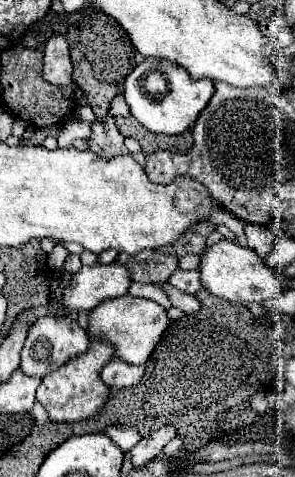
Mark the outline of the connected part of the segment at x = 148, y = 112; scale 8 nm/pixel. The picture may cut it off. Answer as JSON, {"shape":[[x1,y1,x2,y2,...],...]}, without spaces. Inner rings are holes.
{"shape":[[146,59,126,77,124,83,124,99,130,107,132,117,136,117,138,123,142,123,142,127,156,135,182,135,184,131,188,131,194,125,200,111,208,105,212,95,214,83,210,79,192,79,184,67,162,59],[152,71,162,73,162,77,166,79,166,93,158,97,146,91,146,75]]}

